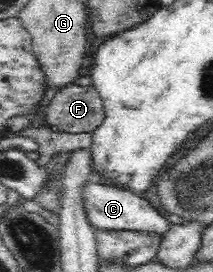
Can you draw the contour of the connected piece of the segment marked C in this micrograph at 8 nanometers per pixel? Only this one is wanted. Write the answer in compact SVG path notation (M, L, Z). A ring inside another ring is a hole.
M94 178L89 181L89 184L85 184L83 204L89 222L94 228L100 230L147 231L163 236L170 227L170 222L140 194L135 195L129 190L101 184Z

